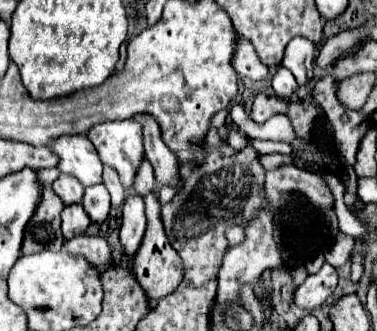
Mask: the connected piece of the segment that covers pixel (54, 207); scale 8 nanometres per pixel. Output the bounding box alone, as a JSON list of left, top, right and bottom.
[22,186,64,254]

